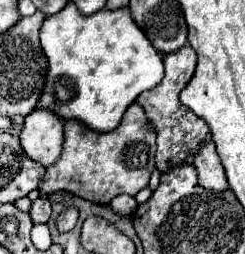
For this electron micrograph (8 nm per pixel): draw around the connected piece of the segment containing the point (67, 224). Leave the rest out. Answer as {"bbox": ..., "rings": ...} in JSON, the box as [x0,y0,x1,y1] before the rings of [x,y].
{"bbox":[56,209,77,233],"rings":[[[67,209],[63,215],[59,215],[59,219],[56,221],[57,229],[62,233],[73,229],[76,223],[77,209]]]}

